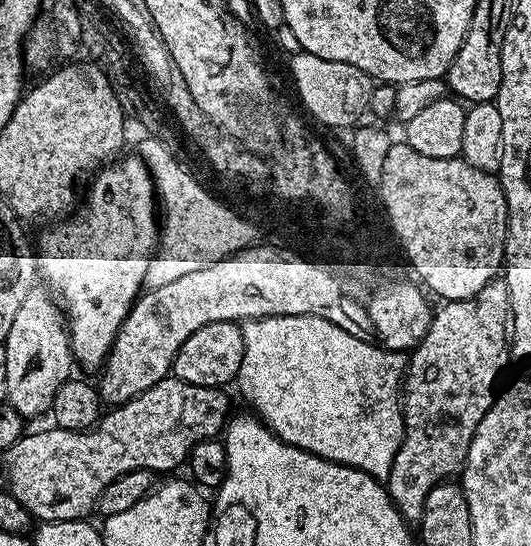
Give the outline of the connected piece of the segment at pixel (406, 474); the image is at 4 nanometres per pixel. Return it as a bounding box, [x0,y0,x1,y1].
[384,279,512,523]

